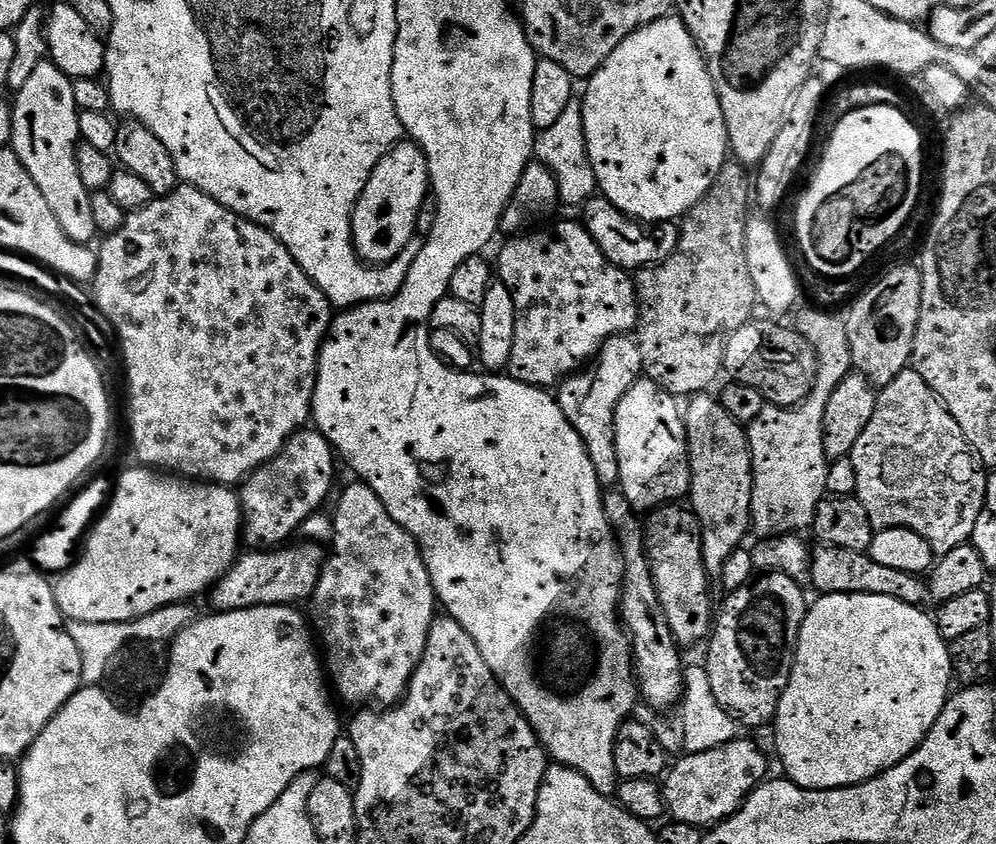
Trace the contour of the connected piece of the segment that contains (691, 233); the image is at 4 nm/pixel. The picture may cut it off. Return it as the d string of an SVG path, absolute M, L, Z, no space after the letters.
M739 162L724 163L722 170L718 174L718 178L714 178L714 186L710 186L710 190L706 195L679 221L680 241L674 252L670 254L670 258L666 258L660 264L641 268L634 276L636 281L636 301L638 302L638 310L640 311L640 319L634 329L634 339L642 350L644 376L649 380L658 382L658 386L662 386L671 396L677 398L691 398L697 394L707 393L711 389L708 387L719 376L722 376L724 347L730 338L730 334L734 334L734 330L738 330L743 324L747 324L749 320L753 319L755 312L752 311L758 308L756 291L754 290L754 278L750 278L750 266L746 258L746 226L750 219L750 211L748 212L748 200L750 204L750 172L749 176L748 172L749 169Z

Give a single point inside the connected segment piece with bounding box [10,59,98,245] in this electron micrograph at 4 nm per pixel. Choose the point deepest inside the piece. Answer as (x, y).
(45, 119)

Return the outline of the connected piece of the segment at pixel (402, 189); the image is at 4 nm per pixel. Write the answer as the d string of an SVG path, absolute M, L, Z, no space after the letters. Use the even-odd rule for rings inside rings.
M397 142L391 150L374 166L370 178L360 191L360 200L352 212L352 242L361 260L369 265L388 264L402 254L406 245L413 243L417 235L416 219L422 202L430 194L428 182L428 159L422 154L418 145L411 142Z

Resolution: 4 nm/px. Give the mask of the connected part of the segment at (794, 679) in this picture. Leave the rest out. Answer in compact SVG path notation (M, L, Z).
M830 594L821 595L820 600L811 601L806 618L802 622L800 637L796 643L796 657L790 674L790 682L778 702L778 710L774 721L776 728L776 752L784 763L787 779L800 788L814 790L830 790L831 788L849 788L867 780L873 780L878 774L898 766L930 734L934 722L942 714L944 705L948 702L950 689L954 684L952 663L948 653L949 641L942 638L935 619L924 613L923 607L915 608L906 602L898 602L898 598L882 598L878 594Z

